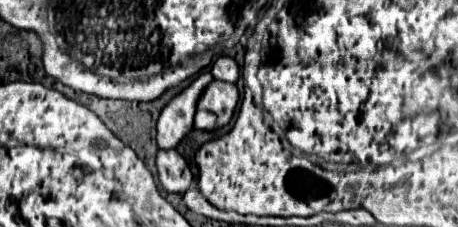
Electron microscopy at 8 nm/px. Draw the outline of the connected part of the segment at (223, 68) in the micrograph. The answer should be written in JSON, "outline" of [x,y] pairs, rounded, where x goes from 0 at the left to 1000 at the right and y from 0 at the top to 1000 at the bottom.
{"outline":[[[476,247],[476,256],[463,273],[459,317],[463,317],[463,335],[476,344],[476,352],[515,361],[515,344],[520,344],[520,282],[515,282],[515,264],[502,256],[502,247]]]}

